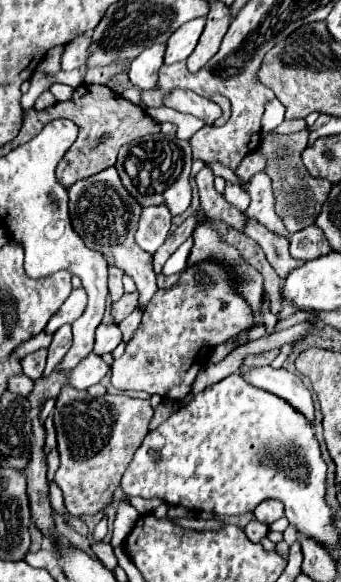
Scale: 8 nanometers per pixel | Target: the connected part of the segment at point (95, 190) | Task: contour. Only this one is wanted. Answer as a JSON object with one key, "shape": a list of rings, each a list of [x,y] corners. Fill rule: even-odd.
{"shape":[[[109,167],[93,177],[81,179],[69,189],[69,217],[75,233],[85,241],[89,249],[105,255],[109,265],[119,267],[125,275],[129,275],[135,281],[139,293],[139,309],[147,307],[149,299],[157,291],[153,257],[135,243],[135,231],[137,221],[141,217],[141,209],[143,207],[123,187],[115,167]]]}

